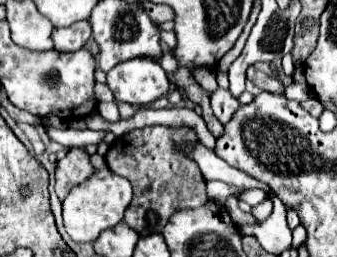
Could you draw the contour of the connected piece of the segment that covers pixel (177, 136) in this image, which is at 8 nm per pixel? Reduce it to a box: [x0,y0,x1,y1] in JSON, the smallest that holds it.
[105,127,207,235]

